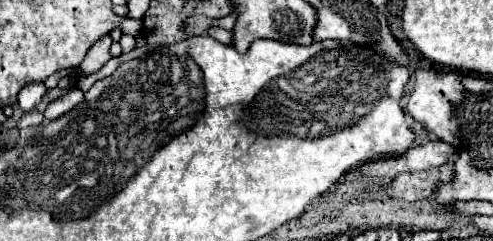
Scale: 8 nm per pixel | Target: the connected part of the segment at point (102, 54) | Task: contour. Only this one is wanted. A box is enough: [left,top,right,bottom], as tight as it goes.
[80,35,112,75]

